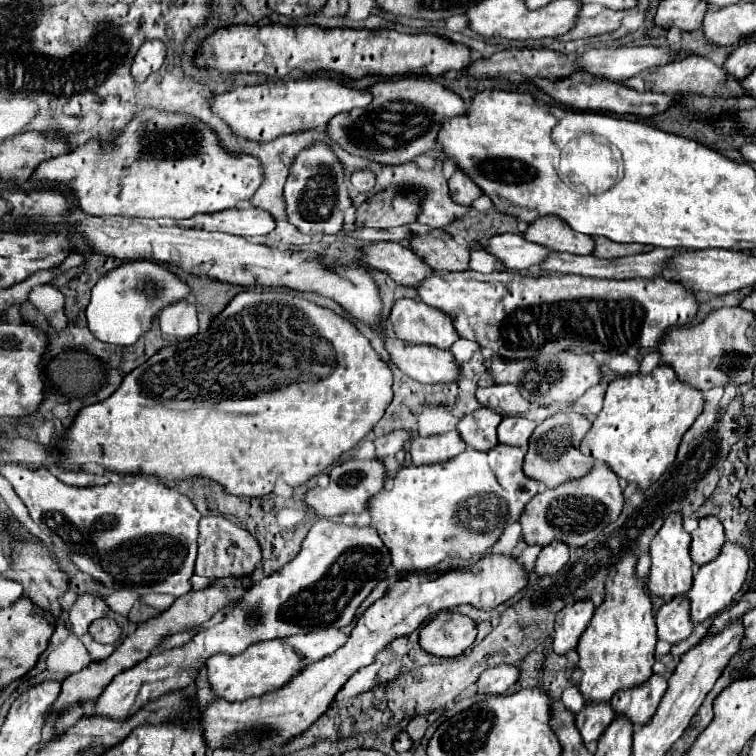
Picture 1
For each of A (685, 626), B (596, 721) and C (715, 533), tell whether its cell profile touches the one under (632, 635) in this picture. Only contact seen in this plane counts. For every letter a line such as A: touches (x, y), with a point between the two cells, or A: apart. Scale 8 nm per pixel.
A: touches (656, 628)
B: touches (596, 703)
C: apart

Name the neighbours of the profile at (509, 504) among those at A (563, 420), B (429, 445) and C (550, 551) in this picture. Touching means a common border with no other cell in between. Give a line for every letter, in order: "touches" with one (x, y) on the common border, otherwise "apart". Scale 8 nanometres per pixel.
A: touches (526, 474)
B: touches (441, 461)
C: apart

